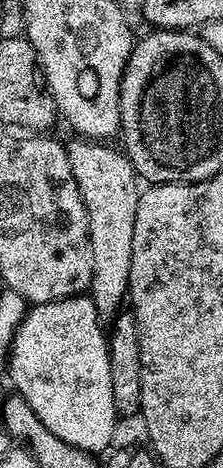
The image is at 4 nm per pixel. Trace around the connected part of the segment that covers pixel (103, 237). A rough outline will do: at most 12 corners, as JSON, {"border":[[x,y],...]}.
{"border":[[73,138],[89,219],[88,295],[102,318],[127,300],[139,177],[120,147]]}

